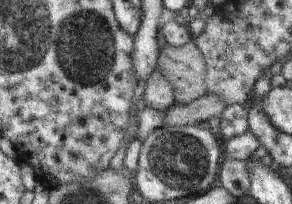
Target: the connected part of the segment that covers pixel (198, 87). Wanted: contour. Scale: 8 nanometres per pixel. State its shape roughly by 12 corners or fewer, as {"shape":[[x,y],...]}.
{"shape":[[195,43],[159,50],[176,104],[209,94],[206,62]]}

